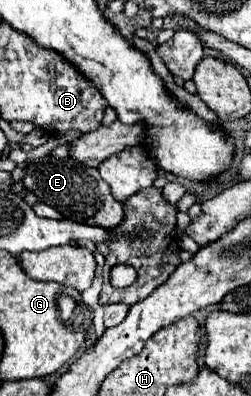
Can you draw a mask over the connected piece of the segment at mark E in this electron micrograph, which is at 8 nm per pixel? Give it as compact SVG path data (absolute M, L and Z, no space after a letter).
M44 156L40 160L34 160L26 168L26 178L24 178L24 188L32 190L40 202L56 208L62 212L66 218L84 222L90 226L104 226L104 228L116 228L122 222L124 208L110 196L108 184L100 178L96 168L78 164L74 160L56 160L52 156Z

